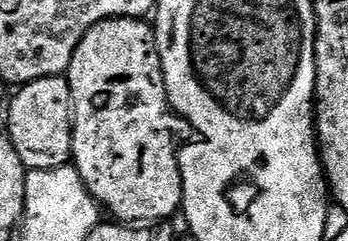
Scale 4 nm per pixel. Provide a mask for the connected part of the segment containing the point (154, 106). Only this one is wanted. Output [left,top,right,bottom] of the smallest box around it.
[67,18,183,225]

